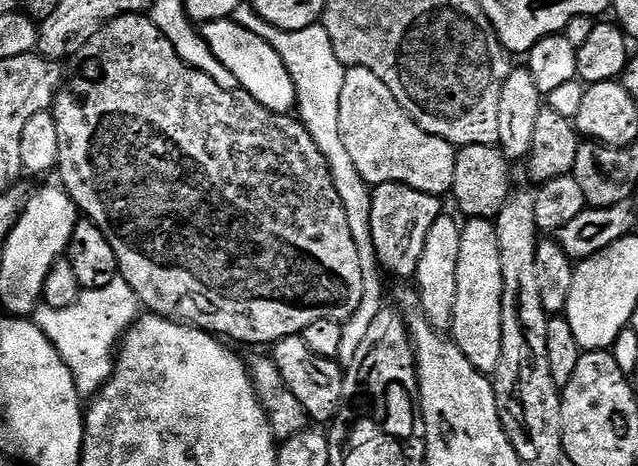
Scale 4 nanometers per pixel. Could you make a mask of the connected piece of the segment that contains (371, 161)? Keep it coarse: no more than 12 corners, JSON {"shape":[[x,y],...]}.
{"shape":[[371,70],[346,71],[339,129],[367,185],[452,189],[458,149]]}

